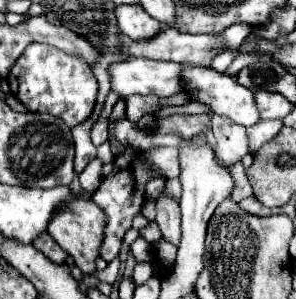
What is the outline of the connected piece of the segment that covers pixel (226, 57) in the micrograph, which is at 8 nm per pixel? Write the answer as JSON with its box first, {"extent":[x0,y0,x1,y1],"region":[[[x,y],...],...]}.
{"extent":[211,49,235,71],"region":[[[225,49],[223,53],[219,53],[215,59],[213,59],[213,63],[211,63],[211,67],[215,69],[215,71],[225,71],[229,65],[231,65],[231,61],[235,59],[235,51],[233,49]]]}

